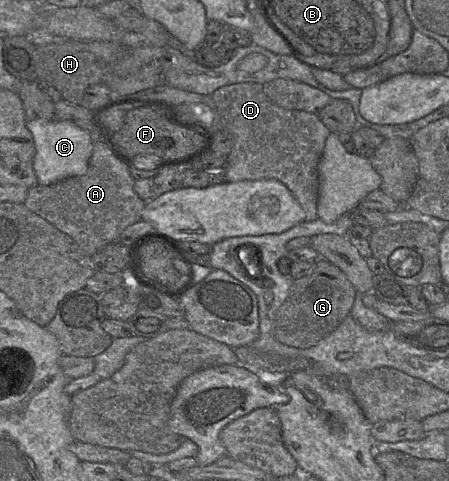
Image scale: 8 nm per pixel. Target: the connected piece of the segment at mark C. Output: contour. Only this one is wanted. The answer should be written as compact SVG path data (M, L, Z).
M27 120L27 128L31 132L35 156L33 168L39 185L50 185L64 179L84 175L89 166L93 143L97 136L68 120Z

